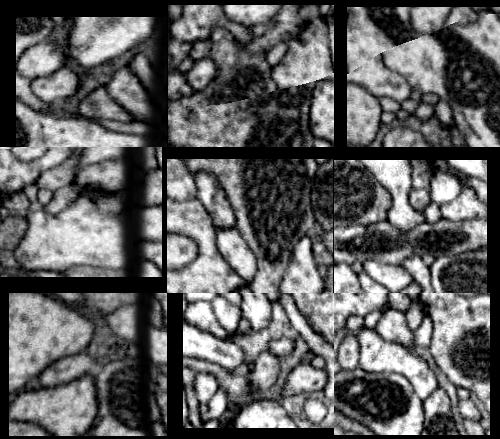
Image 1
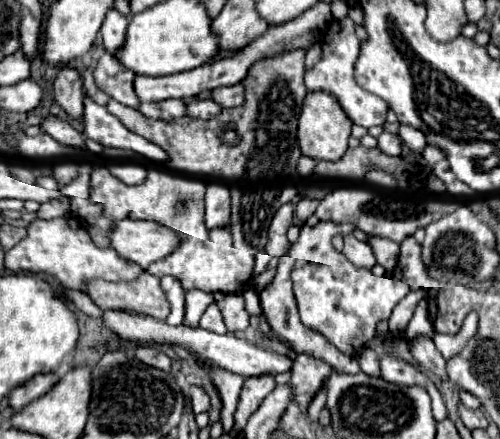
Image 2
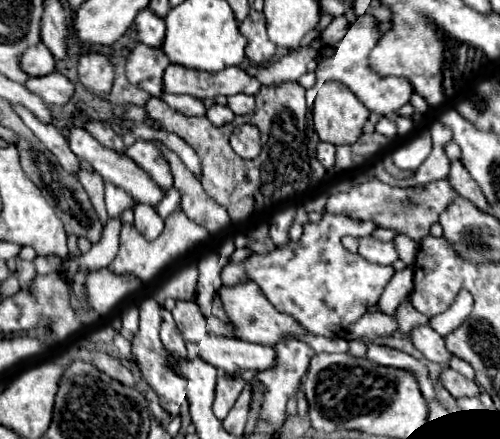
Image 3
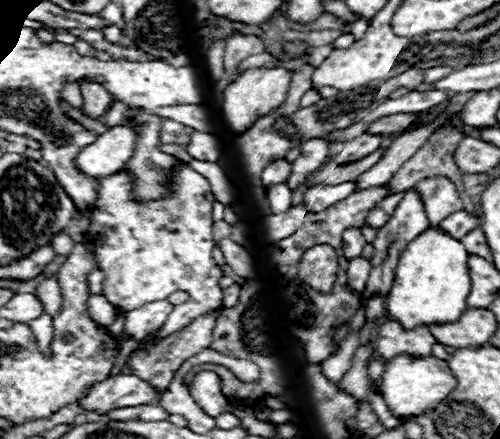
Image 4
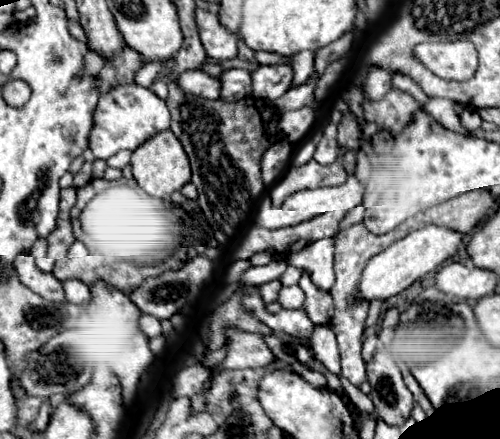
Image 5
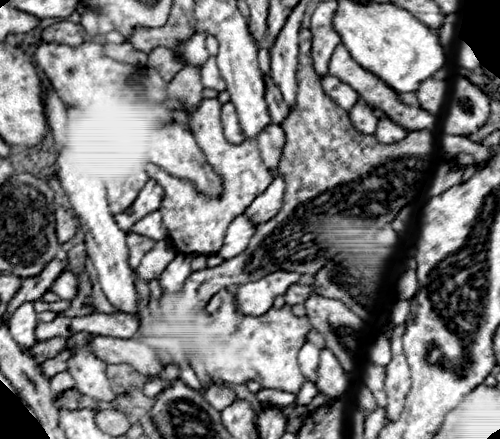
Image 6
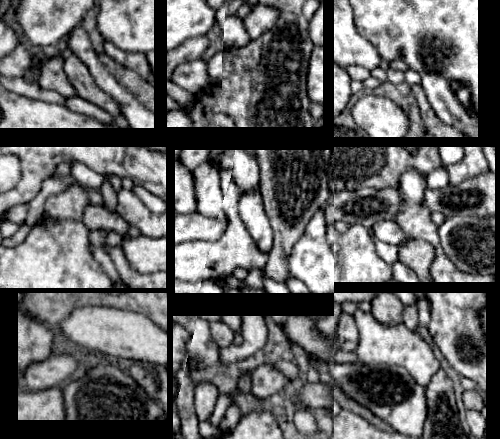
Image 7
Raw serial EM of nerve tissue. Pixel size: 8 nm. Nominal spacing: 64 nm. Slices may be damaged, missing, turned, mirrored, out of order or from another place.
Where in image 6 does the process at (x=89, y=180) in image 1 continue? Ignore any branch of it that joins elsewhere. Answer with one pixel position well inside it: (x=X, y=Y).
(x=161, y=59)

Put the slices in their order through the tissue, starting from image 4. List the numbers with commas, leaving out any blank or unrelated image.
4, 3, 2, 6, 1, 7, 5

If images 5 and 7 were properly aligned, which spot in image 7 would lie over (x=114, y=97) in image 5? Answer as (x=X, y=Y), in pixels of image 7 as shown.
(x=338, y=12)

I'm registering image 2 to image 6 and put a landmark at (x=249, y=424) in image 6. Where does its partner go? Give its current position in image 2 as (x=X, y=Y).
(x=405, y=356)

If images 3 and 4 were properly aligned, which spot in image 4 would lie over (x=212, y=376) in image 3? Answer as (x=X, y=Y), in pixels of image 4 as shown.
(x=128, y=104)

